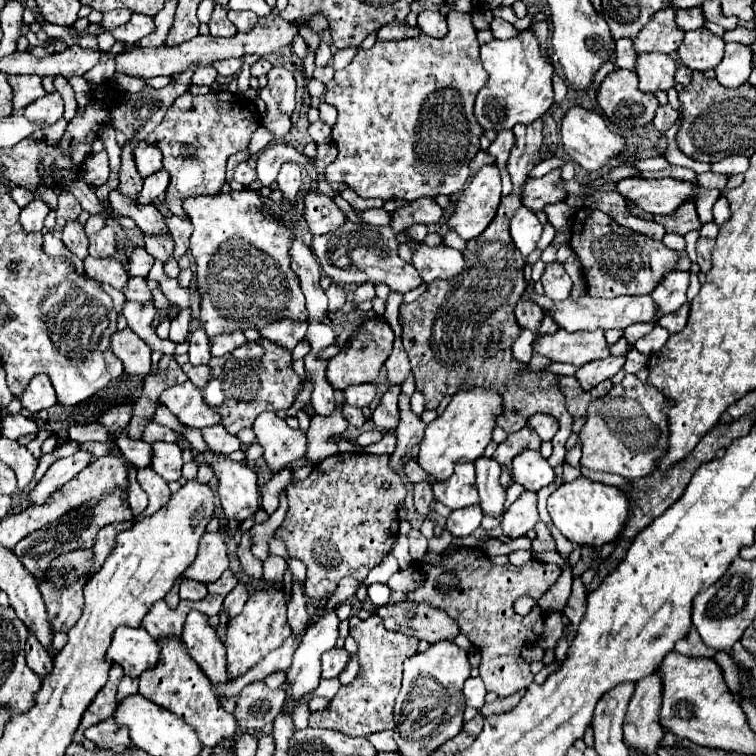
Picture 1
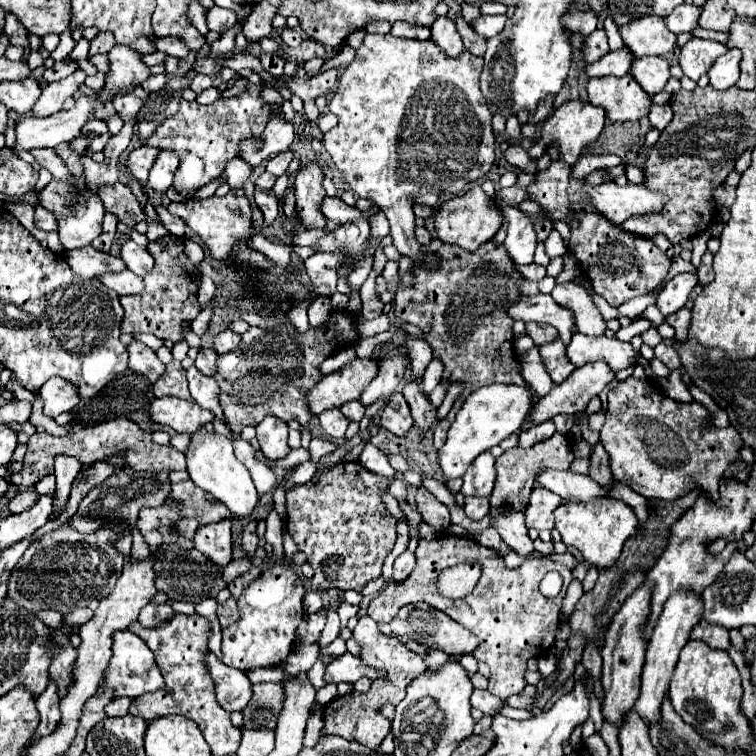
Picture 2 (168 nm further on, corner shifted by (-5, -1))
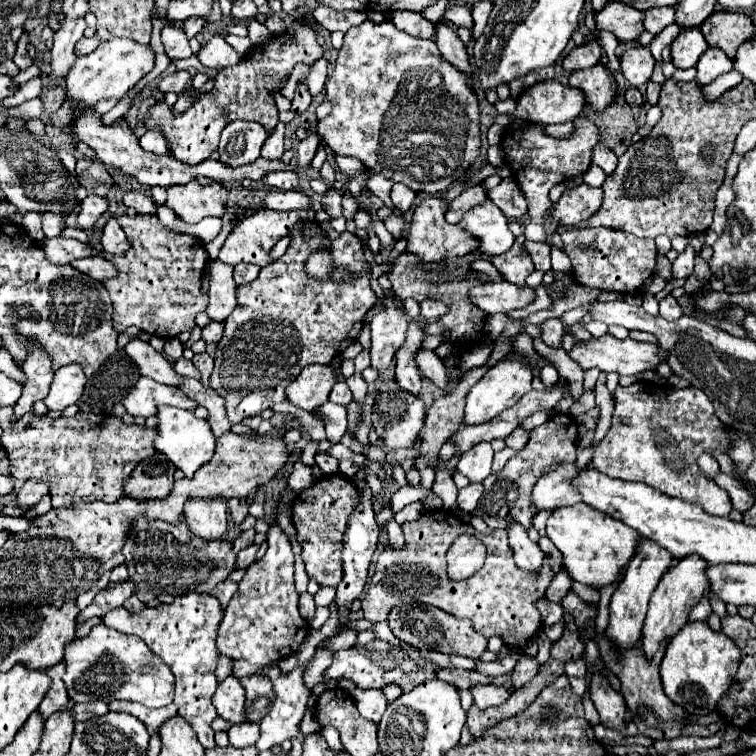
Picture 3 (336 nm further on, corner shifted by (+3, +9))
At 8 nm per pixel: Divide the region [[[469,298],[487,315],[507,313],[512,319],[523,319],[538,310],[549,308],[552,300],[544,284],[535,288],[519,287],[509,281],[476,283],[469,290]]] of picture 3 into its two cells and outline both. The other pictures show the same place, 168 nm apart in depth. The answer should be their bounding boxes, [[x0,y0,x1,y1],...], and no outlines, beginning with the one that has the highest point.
[[469,281,536,315],[507,284,554,319]]

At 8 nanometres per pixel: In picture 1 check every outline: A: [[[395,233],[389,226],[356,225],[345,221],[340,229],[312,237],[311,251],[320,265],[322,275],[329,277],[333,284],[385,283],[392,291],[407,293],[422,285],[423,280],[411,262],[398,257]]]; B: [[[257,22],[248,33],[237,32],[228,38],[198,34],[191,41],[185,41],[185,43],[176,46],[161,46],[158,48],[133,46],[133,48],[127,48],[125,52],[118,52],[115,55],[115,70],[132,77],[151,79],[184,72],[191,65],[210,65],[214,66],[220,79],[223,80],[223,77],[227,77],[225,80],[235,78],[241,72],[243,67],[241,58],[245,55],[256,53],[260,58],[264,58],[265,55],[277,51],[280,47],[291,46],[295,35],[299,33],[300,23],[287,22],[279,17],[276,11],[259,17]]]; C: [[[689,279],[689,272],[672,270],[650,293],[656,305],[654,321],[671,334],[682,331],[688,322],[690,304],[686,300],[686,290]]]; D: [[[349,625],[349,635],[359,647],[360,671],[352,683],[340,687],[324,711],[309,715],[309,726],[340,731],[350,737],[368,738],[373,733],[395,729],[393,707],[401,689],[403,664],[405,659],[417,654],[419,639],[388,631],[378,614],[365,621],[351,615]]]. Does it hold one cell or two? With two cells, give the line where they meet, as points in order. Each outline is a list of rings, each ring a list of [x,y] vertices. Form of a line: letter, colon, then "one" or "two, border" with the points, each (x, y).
A: one
B: two, border (240, 58), (218, 59), (213, 65)
C: two, border (687, 302), (671, 312), (656, 321)
D: one

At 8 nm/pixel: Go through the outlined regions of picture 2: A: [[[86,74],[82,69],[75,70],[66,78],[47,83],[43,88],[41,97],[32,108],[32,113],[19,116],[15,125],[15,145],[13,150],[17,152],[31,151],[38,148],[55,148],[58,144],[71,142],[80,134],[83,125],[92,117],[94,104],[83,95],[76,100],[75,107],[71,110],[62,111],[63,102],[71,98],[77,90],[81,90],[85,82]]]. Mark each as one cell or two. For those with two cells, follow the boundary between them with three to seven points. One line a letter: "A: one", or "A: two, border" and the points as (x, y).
A: two, border (61, 111), (59, 110), (42, 117), (31, 114)

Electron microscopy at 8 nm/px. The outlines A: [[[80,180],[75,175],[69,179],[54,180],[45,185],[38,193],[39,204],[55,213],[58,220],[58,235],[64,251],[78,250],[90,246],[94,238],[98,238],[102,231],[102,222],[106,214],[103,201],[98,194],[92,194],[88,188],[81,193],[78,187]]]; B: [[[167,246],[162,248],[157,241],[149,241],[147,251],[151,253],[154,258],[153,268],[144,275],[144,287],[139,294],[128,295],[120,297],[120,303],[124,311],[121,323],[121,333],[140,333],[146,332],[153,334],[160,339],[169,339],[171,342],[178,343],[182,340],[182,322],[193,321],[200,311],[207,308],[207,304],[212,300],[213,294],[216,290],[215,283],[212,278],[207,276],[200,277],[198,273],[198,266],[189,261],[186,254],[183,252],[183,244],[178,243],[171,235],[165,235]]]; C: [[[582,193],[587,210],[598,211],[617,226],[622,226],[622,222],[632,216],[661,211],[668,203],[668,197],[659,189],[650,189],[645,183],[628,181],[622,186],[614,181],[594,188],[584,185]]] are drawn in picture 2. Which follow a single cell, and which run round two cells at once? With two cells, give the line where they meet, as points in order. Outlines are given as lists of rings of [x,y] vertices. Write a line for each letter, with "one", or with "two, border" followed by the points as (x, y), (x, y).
A: one
B: two, border (200, 277), (196, 296), (200, 310)
C: one

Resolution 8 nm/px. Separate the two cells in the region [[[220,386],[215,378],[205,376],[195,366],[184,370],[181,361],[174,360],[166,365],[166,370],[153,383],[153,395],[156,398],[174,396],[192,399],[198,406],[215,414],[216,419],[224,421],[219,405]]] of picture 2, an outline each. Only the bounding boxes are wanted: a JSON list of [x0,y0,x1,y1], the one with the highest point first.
[[153,360,190,399],[186,366,224,421]]

